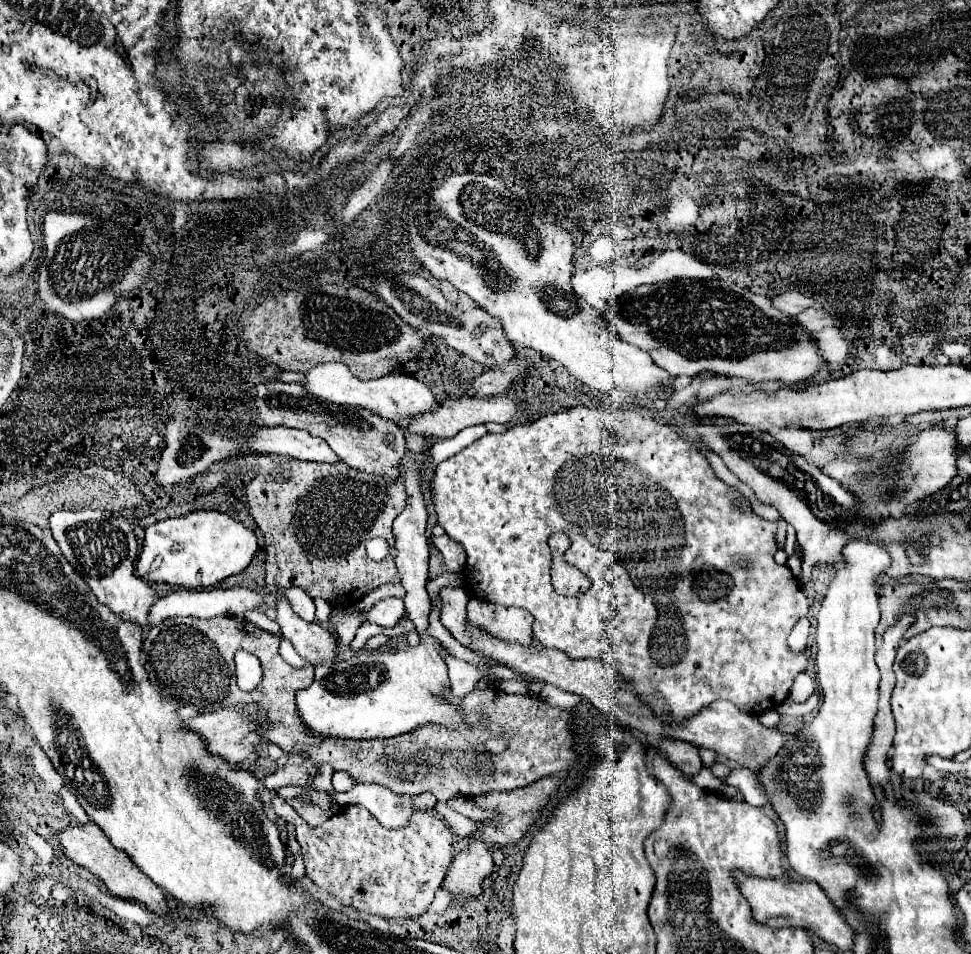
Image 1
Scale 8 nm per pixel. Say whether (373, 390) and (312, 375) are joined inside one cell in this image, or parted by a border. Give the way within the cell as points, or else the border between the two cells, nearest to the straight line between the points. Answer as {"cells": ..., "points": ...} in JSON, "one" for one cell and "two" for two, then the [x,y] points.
{"cells":"one","points":[[344,389]]}

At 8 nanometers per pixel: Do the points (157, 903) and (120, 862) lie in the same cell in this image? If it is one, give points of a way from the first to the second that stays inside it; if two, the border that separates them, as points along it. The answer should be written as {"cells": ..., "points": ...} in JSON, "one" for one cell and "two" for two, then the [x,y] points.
{"cells":"one","points":[[139,885]]}

